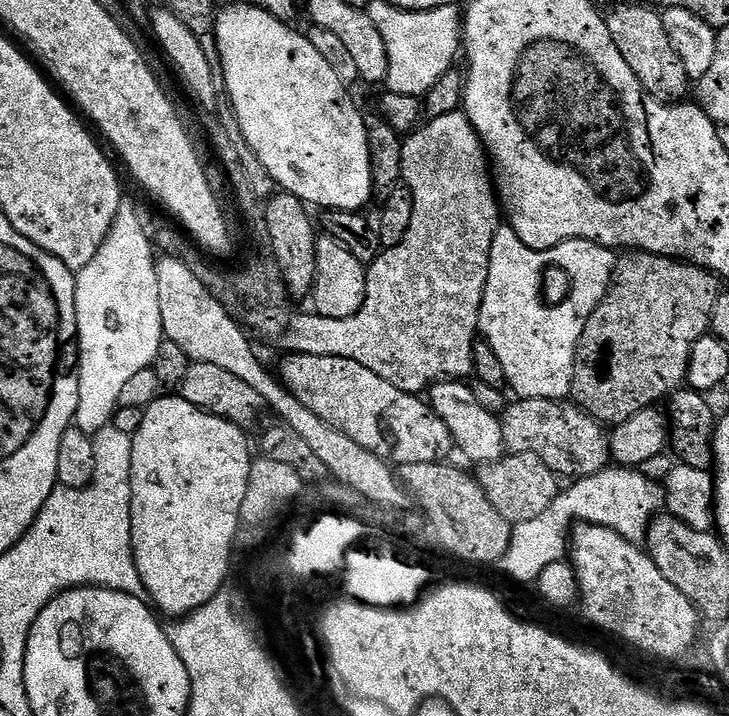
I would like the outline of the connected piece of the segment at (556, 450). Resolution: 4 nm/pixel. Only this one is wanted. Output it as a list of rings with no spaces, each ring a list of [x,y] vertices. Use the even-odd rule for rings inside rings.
[[[530,398],[529,400],[513,399],[507,408],[499,416],[502,438],[504,439],[505,449],[509,453],[535,454],[542,458],[546,466],[555,472],[557,477],[572,476],[573,481],[578,481],[584,476],[593,476],[603,472],[609,467],[612,460],[612,441],[610,432],[599,420],[593,418],[589,412],[584,412],[576,403],[563,400],[543,400],[542,398]]]

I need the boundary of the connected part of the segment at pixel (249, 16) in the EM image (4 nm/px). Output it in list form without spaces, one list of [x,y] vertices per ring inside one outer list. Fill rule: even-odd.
[[[247,2],[232,4],[229,8],[220,8],[216,13],[216,52],[220,56],[218,68],[222,73],[222,88],[228,91],[230,107],[237,116],[238,124],[242,128],[242,134],[245,135],[246,142],[249,143],[251,150],[258,156],[258,161],[266,166],[266,170],[276,181],[277,185],[283,191],[291,196],[297,196],[299,200],[304,201],[309,206],[315,206],[320,210],[331,210],[337,208],[343,212],[360,212],[367,206],[368,200],[373,199],[372,195],[372,171],[370,170],[370,146],[366,142],[366,126],[364,125],[365,113],[356,109],[356,104],[352,101],[349,85],[338,82],[334,69],[322,59],[322,54],[314,50],[314,46],[308,40],[303,31],[295,32],[291,23],[274,18],[261,8],[250,6]]]

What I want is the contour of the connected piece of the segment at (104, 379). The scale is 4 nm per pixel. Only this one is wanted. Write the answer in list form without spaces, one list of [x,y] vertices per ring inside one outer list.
[[[128,202],[121,203],[102,250],[98,250],[90,266],[75,273],[80,385],[74,424],[91,437],[111,425],[122,386],[138,370],[153,367],[159,346],[165,340],[162,310],[158,310],[158,256],[152,253],[152,244],[154,248],[153,237],[148,237],[139,214]]]

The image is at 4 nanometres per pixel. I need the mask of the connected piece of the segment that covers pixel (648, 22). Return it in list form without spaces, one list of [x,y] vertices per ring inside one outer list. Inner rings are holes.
[[[620,4],[612,13],[607,13],[606,19],[610,38],[614,38],[614,46],[618,46],[618,54],[626,58],[626,66],[634,70],[647,95],[666,104],[679,104],[689,99],[690,81],[686,66],[682,66],[682,58],[678,58],[678,50],[674,50],[670,34],[666,32],[663,15],[655,7]]]

